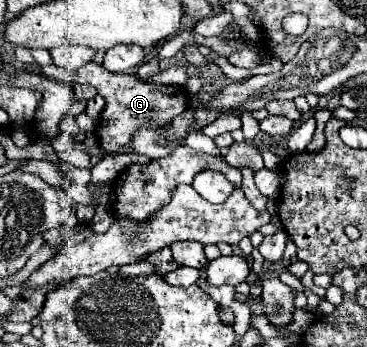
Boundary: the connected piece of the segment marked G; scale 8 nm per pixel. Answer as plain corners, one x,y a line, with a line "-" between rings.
87,62
85,66
81,66
81,70
75,70
75,72
61,70
57,64
43,66
41,70
51,80
61,80
67,84
79,82
79,84
89,84
89,86
97,88
97,94
105,98
105,108
101,112
95,134
97,134
99,146
103,146
103,150
107,150
107,152
117,152
119,146
129,144
131,134
141,126
163,126
173,116
181,114
183,106
189,102
189,96
187,96
187,92
183,92
181,86
155,86
149,82
137,82
135,76
113,74
97,62

